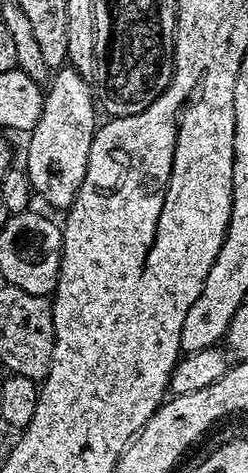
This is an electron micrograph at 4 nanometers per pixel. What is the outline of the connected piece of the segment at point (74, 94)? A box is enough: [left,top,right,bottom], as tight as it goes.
[23,65,99,209]

